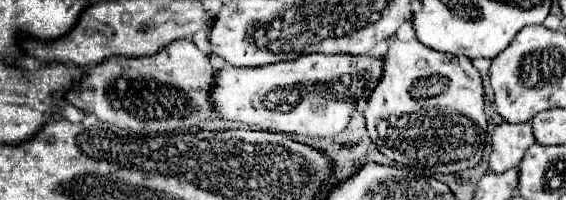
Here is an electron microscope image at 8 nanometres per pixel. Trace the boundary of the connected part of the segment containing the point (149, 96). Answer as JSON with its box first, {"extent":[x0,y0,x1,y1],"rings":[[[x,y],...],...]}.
{"extent":[68,39,214,135],"rings":[[[180,39],[176,43],[170,43],[166,49],[162,49],[160,53],[152,55],[152,57],[138,57],[138,59],[128,59],[128,57],[114,57],[114,59],[108,59],[104,61],[102,65],[96,65],[94,69],[90,67],[84,75],[84,83],[80,83],[80,87],[76,87],[74,91],[68,93],[68,103],[76,105],[78,109],[84,109],[88,113],[94,113],[100,121],[110,121],[112,125],[120,125],[120,129],[128,129],[132,133],[138,133],[138,135],[156,135],[156,133],[170,133],[170,131],[186,131],[190,133],[190,129],[180,129],[180,127],[190,127],[190,125],[198,125],[206,119],[210,119],[214,113],[212,113],[212,75],[214,75],[214,69],[212,69],[212,63],[210,63],[210,55],[202,53],[192,41],[188,39]]]}

